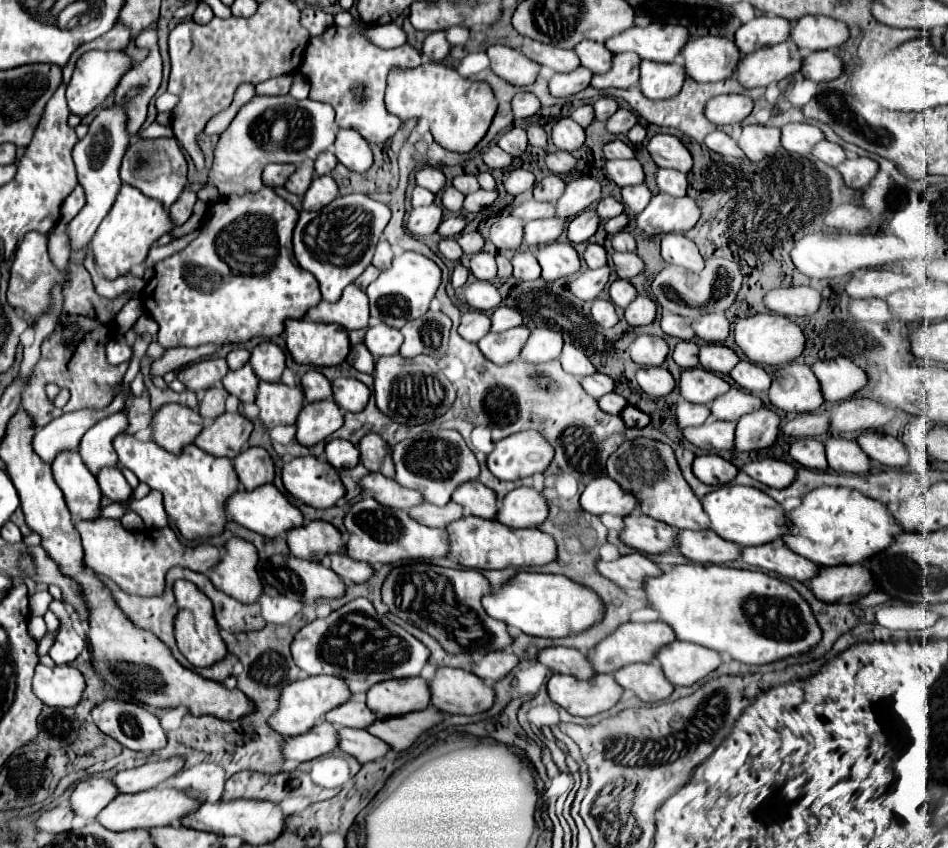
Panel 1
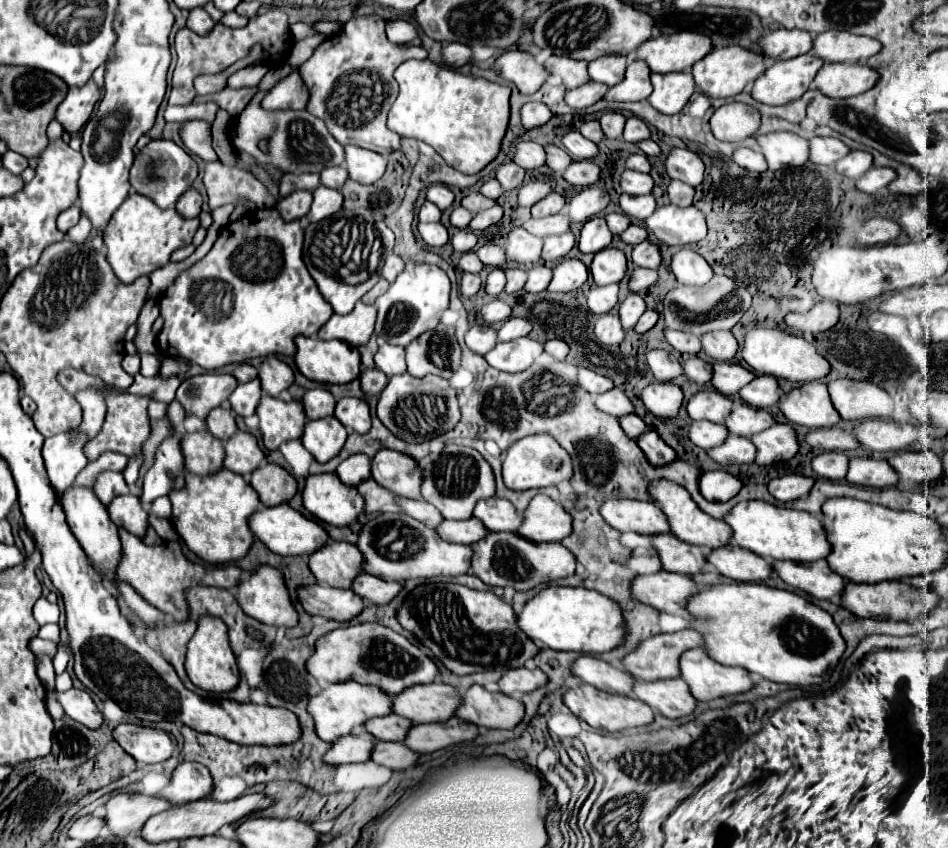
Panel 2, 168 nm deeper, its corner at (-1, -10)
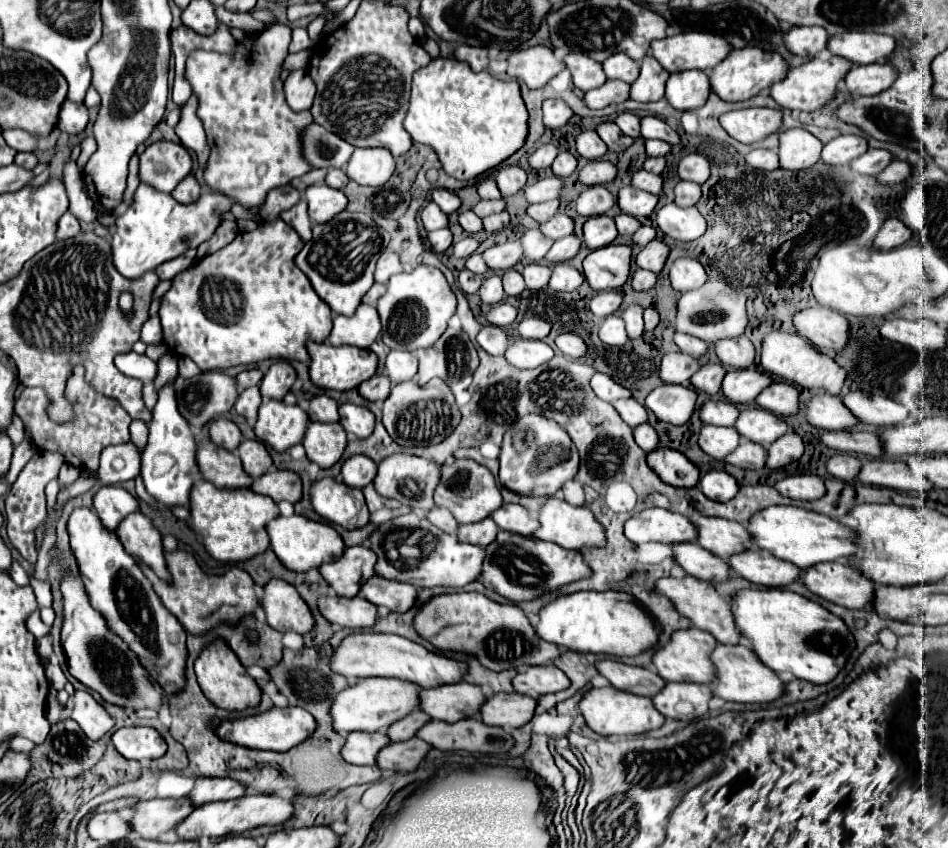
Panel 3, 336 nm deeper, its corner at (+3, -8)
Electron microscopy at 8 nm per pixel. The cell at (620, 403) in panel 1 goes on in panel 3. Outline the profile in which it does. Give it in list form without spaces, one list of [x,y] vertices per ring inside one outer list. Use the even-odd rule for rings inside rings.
[[[642,423],[642,425],[634,427],[632,433],[634,433],[636,443],[638,443],[644,451],[652,451],[652,449],[658,447],[658,435],[656,435],[656,431],[654,431],[648,423]]]

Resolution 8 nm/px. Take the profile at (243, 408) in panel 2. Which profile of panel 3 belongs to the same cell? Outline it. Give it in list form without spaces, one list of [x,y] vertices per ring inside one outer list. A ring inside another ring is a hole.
[[[248,387],[248,389],[244,389],[244,391],[238,395],[238,399],[236,399],[234,409],[246,419],[251,427],[254,427],[257,421],[260,401],[262,401],[262,399],[260,399],[258,387]]]

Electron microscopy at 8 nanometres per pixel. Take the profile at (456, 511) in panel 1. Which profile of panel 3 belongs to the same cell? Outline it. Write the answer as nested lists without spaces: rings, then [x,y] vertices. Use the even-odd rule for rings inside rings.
[[[482,519],[478,523],[470,523],[470,525],[460,525],[456,529],[456,537],[460,543],[472,543],[472,545],[488,545],[496,539],[498,527],[492,519]]]

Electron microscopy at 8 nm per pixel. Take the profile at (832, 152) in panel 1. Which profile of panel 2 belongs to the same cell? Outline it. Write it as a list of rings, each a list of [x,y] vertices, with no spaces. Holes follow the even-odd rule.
[[[852,151],[850,155],[846,155],[844,159],[840,159],[834,167],[838,173],[850,177],[850,179],[860,179],[860,175],[864,175],[868,169],[872,169],[874,165],[874,157],[868,151]]]

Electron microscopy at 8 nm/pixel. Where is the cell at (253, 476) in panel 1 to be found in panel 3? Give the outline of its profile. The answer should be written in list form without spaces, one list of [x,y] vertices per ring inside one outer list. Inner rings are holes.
[[[274,469],[264,473],[262,477],[252,481],[250,487],[254,493],[268,495],[274,503],[280,503],[282,499],[296,503],[302,497],[302,481],[294,471],[282,471]]]

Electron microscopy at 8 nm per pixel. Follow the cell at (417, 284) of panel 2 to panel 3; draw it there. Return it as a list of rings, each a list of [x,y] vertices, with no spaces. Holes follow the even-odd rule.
[[[418,265],[410,273],[398,273],[390,277],[388,289],[378,299],[376,309],[382,321],[382,341],[390,349],[414,351],[434,345],[434,341],[444,333],[448,319],[454,315],[456,297],[442,271],[430,265]]]

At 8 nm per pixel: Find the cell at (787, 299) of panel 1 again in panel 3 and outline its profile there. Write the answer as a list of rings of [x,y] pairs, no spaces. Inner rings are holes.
[[[810,307],[794,313],[796,331],[818,349],[840,351],[848,341],[848,321],[834,309]]]

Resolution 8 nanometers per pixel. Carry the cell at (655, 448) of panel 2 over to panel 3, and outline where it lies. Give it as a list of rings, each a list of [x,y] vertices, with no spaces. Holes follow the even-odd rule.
[[[654,449],[646,455],[648,467],[664,481],[676,487],[692,487],[696,485],[696,477],[700,471],[694,463],[690,463],[680,451],[676,449]]]

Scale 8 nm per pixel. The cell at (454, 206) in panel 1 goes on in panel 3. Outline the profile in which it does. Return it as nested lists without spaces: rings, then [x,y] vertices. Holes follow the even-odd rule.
[[[464,211],[464,213],[460,213],[458,223],[460,223],[462,229],[468,231],[468,233],[476,233],[476,231],[482,229],[482,225],[480,225],[480,217],[478,217],[476,213],[472,213],[472,211]]]

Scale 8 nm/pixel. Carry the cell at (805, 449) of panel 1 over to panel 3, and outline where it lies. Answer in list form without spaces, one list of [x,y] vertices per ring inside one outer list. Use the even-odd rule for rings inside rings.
[[[838,453],[826,461],[826,471],[836,479],[852,481],[856,479],[856,469],[860,469],[860,461],[848,453]]]

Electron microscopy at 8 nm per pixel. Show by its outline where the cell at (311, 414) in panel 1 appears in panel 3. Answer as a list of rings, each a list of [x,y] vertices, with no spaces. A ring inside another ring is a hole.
[[[310,423],[302,445],[308,459],[326,469],[342,457],[346,447],[346,431],[340,423]]]

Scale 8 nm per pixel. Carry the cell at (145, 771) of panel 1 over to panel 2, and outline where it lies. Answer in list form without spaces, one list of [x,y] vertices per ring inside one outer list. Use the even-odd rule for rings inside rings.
[[[180,763],[172,775],[172,783],[160,793],[172,805],[184,805],[206,799],[214,793],[210,771],[200,763]]]

